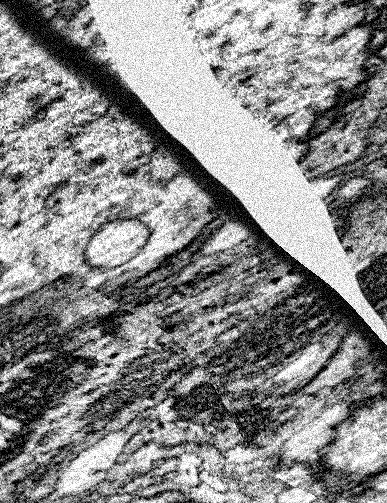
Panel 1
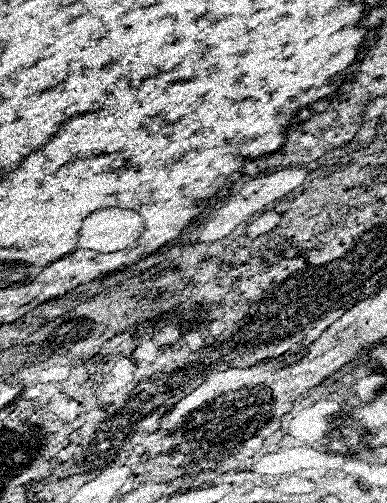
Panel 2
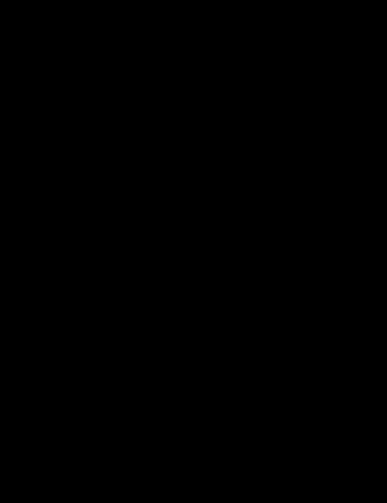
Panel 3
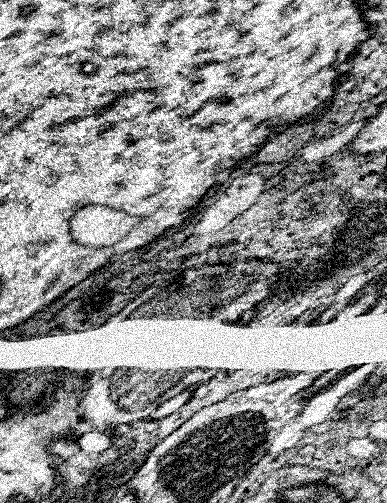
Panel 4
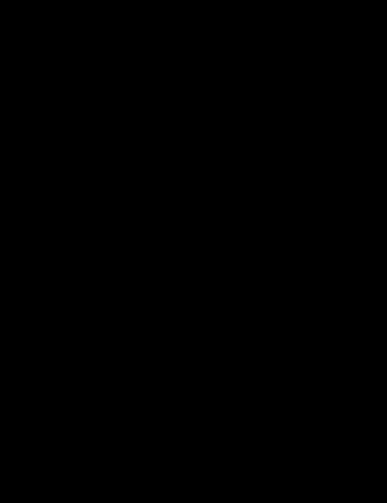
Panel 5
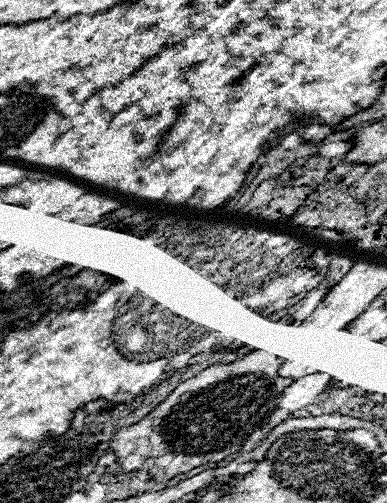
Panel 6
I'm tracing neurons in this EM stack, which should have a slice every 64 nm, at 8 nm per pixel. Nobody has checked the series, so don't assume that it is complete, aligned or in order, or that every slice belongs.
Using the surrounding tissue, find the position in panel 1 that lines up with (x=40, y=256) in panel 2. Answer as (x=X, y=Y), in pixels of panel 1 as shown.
(x=9, y=252)

